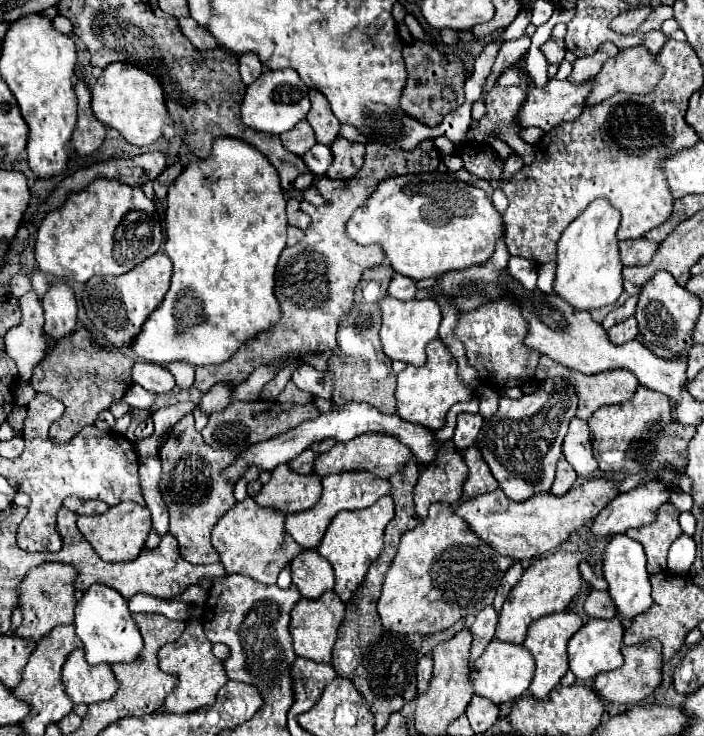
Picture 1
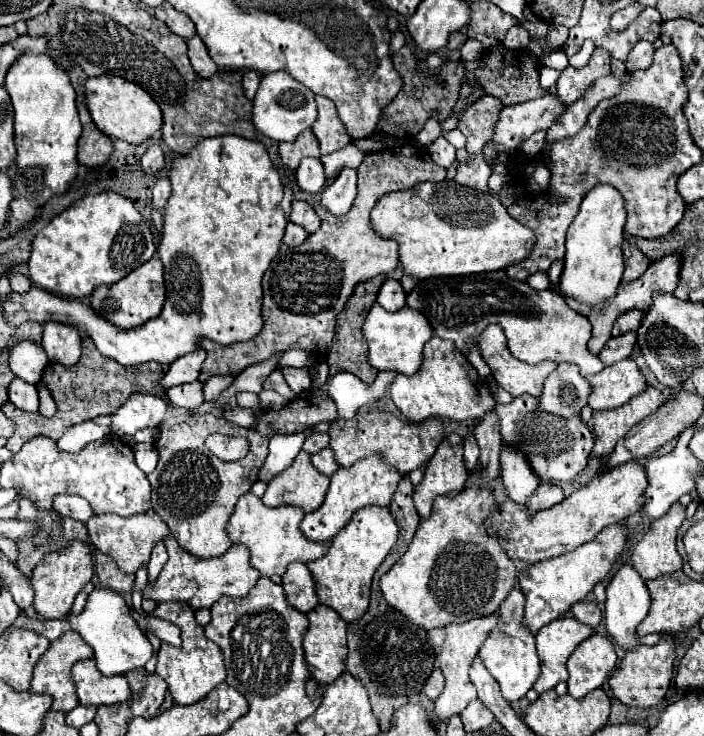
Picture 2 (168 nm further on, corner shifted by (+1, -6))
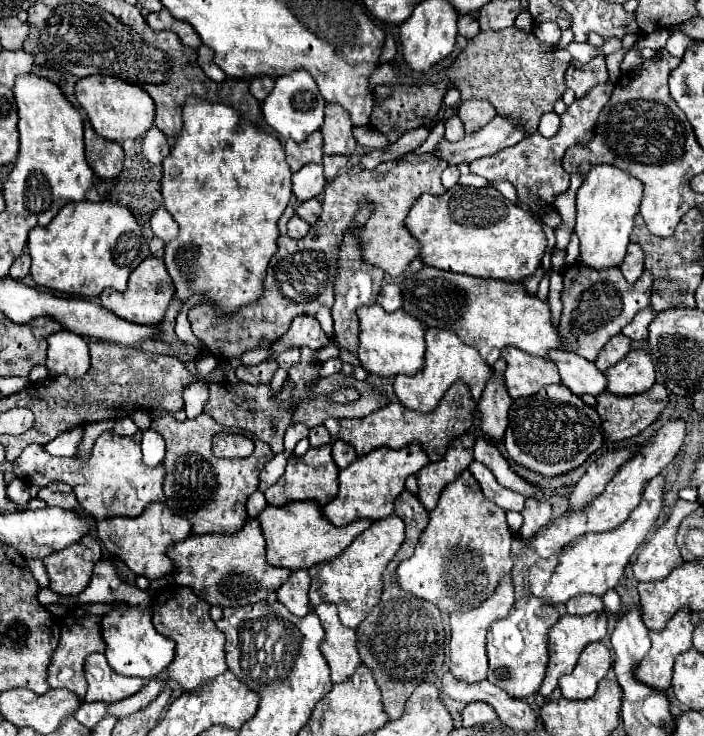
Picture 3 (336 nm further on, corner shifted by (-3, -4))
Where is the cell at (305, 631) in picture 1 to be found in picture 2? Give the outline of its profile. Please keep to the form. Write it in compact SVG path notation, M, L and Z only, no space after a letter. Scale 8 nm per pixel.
M318 604L318 608L310 610L306 616L310 620L308 632L304 636L304 652L306 652L308 668L320 684L330 684L346 670L346 654L348 654L346 622L334 610L330 610L330 606L322 606L322 604Z

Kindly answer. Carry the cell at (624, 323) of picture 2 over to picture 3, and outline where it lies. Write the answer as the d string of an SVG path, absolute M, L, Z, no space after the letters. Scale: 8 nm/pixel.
M650 308L640 310L640 312L632 318L632 322L622 328L622 334L628 336L628 338L632 338L632 340L646 340L646 336L648 336L648 324L654 320L654 316L656 316L656 314L654 314Z

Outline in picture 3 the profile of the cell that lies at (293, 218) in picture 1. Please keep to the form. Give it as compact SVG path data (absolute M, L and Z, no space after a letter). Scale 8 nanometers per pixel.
M314 198L302 202L302 204L296 208L296 214L298 214L302 220L306 220L310 226L318 220L320 212L322 212L322 206L320 206L320 202L314 200Z

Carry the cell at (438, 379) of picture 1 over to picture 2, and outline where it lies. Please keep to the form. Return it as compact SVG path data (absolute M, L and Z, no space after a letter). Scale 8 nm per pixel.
M432 336L424 344L422 356L422 366L414 376L398 374L390 386L394 404L410 422L422 422L430 416L442 420L478 420L484 416L486 410L496 406L486 382L482 382L476 368L466 360L466 356L458 352L458 348L454 348L452 340Z

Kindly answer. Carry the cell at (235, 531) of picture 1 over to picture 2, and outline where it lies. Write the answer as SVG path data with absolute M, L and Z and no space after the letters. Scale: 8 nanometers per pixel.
M246 492L238 504L236 510L228 522L228 534L230 540L234 544L246 544L250 548L252 554L252 566L258 568L262 572L262 576L282 576L286 572L286 566L290 562L312 562L318 560L326 554L326 550L330 548L330 540L326 542L312 542L308 540L302 530L300 530L300 522L304 518L302 508L294 508L294 506L276 506L276 508L268 508L262 504L262 500L250 492Z

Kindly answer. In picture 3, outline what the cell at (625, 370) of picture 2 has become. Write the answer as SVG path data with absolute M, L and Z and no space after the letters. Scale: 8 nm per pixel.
M632 350L622 362L604 372L608 380L608 392L616 396L632 396L650 390L656 382L654 364L648 352Z

